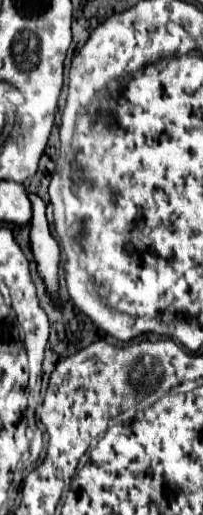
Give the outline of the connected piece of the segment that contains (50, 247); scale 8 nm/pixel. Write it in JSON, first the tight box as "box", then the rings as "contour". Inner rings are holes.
{"box":[27,193,59,293],"contour":[[[27,193],[33,205],[31,217],[31,245],[37,261],[39,275],[45,279],[47,289],[51,293],[57,291],[57,273],[59,273],[59,243],[53,239],[49,231],[49,223],[45,217],[45,203],[35,193]]]}

